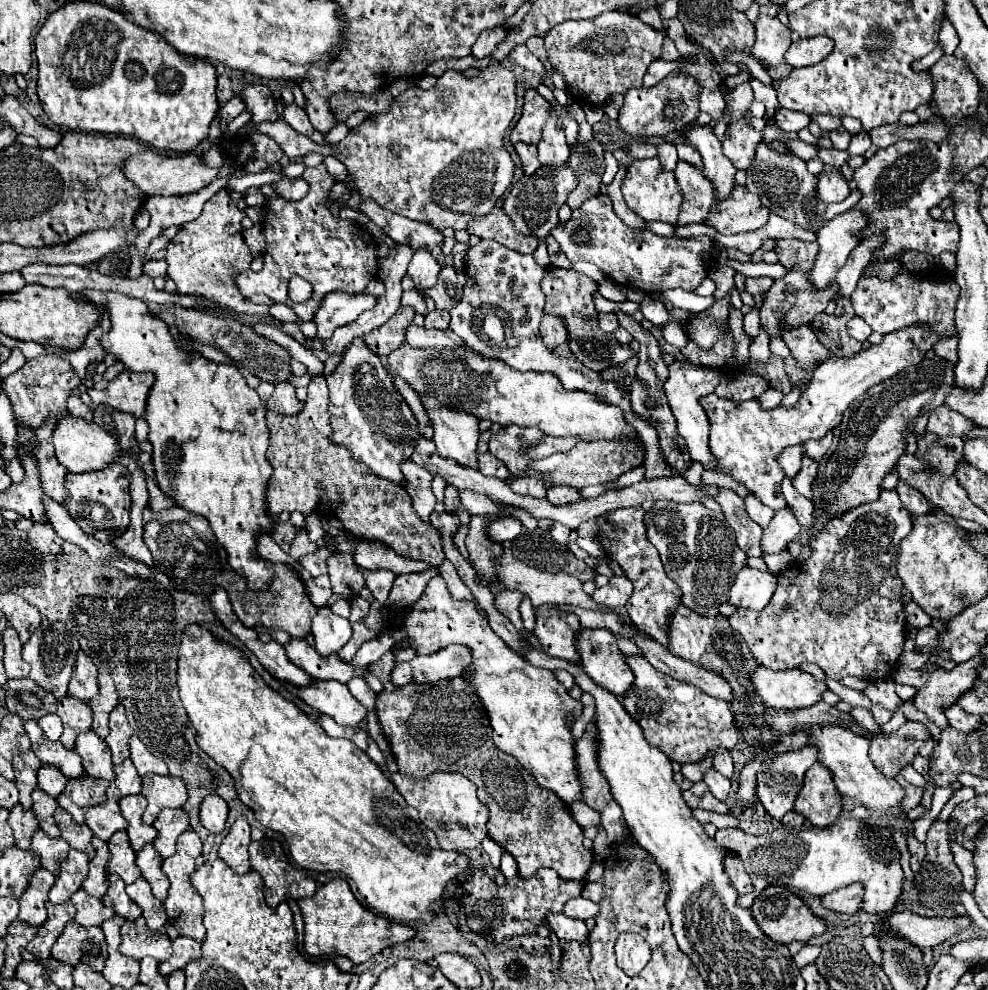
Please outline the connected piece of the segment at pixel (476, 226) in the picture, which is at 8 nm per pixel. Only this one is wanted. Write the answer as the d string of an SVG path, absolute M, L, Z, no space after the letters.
M495 206L495 210L491 214L471 220L467 224L467 232L473 236L479 236L483 240L495 240L521 254L533 254L535 248L541 244L541 238L537 238L537 236L523 236L523 234L515 232L511 218L505 214L505 210L501 206Z

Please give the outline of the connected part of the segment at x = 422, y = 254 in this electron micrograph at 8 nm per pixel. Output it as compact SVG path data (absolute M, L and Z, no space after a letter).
M417 248L417 252L413 254L413 258L409 262L407 276L415 282L415 290L421 292L429 286L435 286L437 274L441 268L443 268L443 264L439 264L427 248Z

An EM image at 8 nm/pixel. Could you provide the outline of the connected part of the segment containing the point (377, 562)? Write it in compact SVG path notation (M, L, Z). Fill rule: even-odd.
M363 540L355 546L353 558L359 568L367 568L367 570L381 570L383 568L383 570L391 570L397 576L409 574L409 572L423 572L425 568L429 568L429 564L425 564L425 562L409 560L409 558L395 554L383 542L369 542L369 540Z

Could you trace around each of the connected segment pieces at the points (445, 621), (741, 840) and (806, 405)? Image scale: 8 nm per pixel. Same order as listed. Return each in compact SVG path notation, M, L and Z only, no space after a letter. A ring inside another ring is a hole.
M441 576L429 580L421 598L403 616L397 616L397 626L407 632L409 648L427 656L449 644L467 646L473 654L471 664L463 670L461 678L475 688L493 728L493 744L511 754L541 788L553 790L565 804L581 800L581 784L575 770L575 742L571 730L565 726L567 714L581 714L581 702L573 700L565 686L551 670L537 668L517 652L513 652L479 614L475 602L455 600Z
M845 818L827 828L779 826L769 836L749 836L741 828L721 828L717 830L715 840L723 848L739 854L743 860L745 870L755 886L751 898L775 882L789 884L811 896L825 896L827 892L835 892L839 886L861 882L865 886L861 912L887 920L885 916L893 912L903 892L903 870L899 862L901 854L889 828L885 826Z
M909 326L909 330L887 334L881 344L875 344L869 350L855 354L853 358L831 358L829 362L817 366L797 406L789 410L781 406L763 410L757 400L735 404L727 398L717 398L715 394L703 396L701 406L707 412L711 428L709 448L721 462L719 472L729 474L745 484L765 506L781 510L785 506L785 498L781 498L781 482L785 472L781 466L777 466L777 454L787 446L803 444L811 438L823 438L841 422L841 414L855 398L859 398L871 386L893 378L903 368L919 364L937 340L939 338L933 338L933 334L925 334L921 326Z

